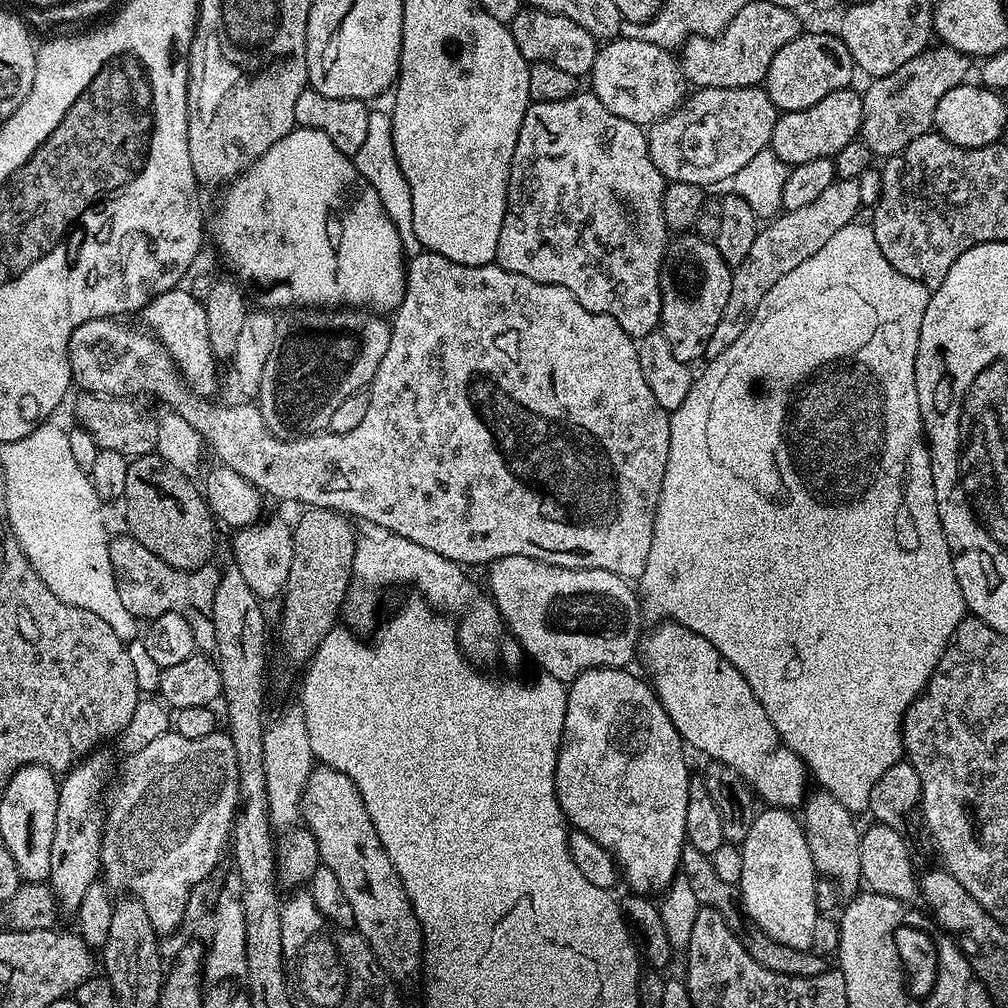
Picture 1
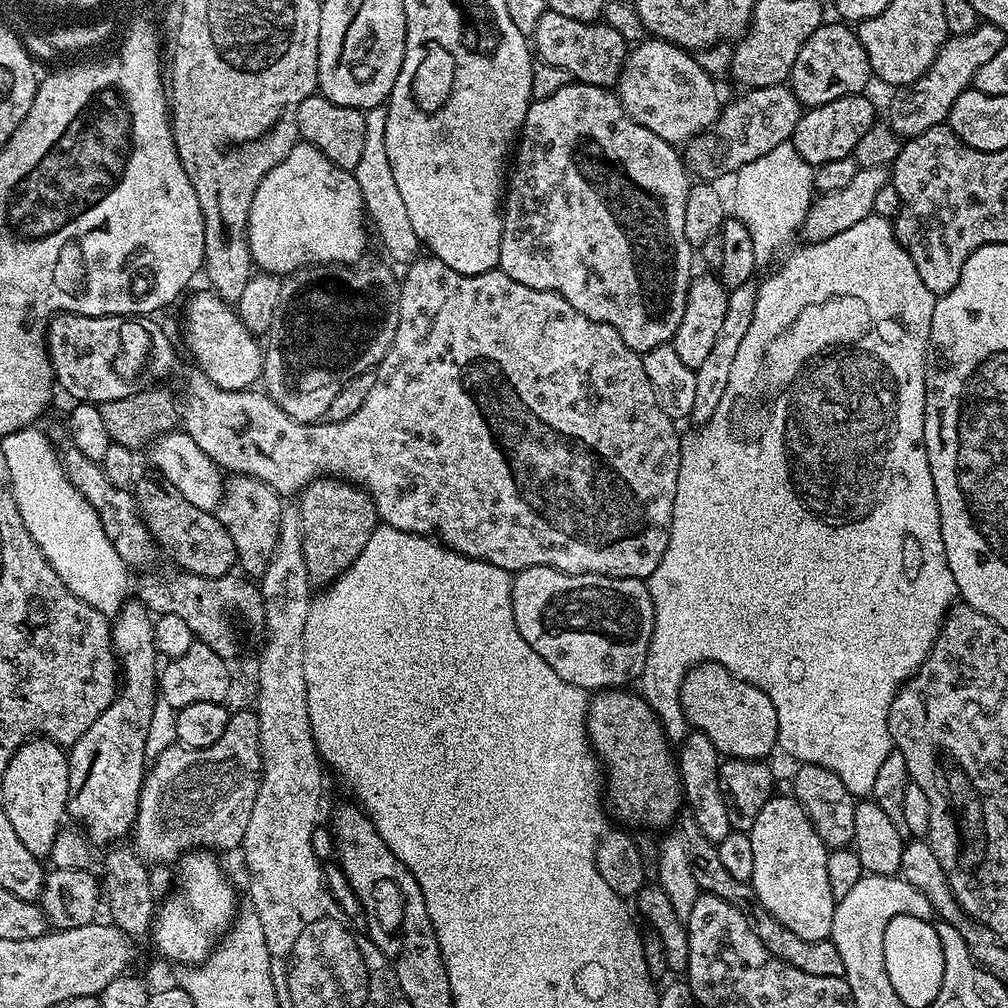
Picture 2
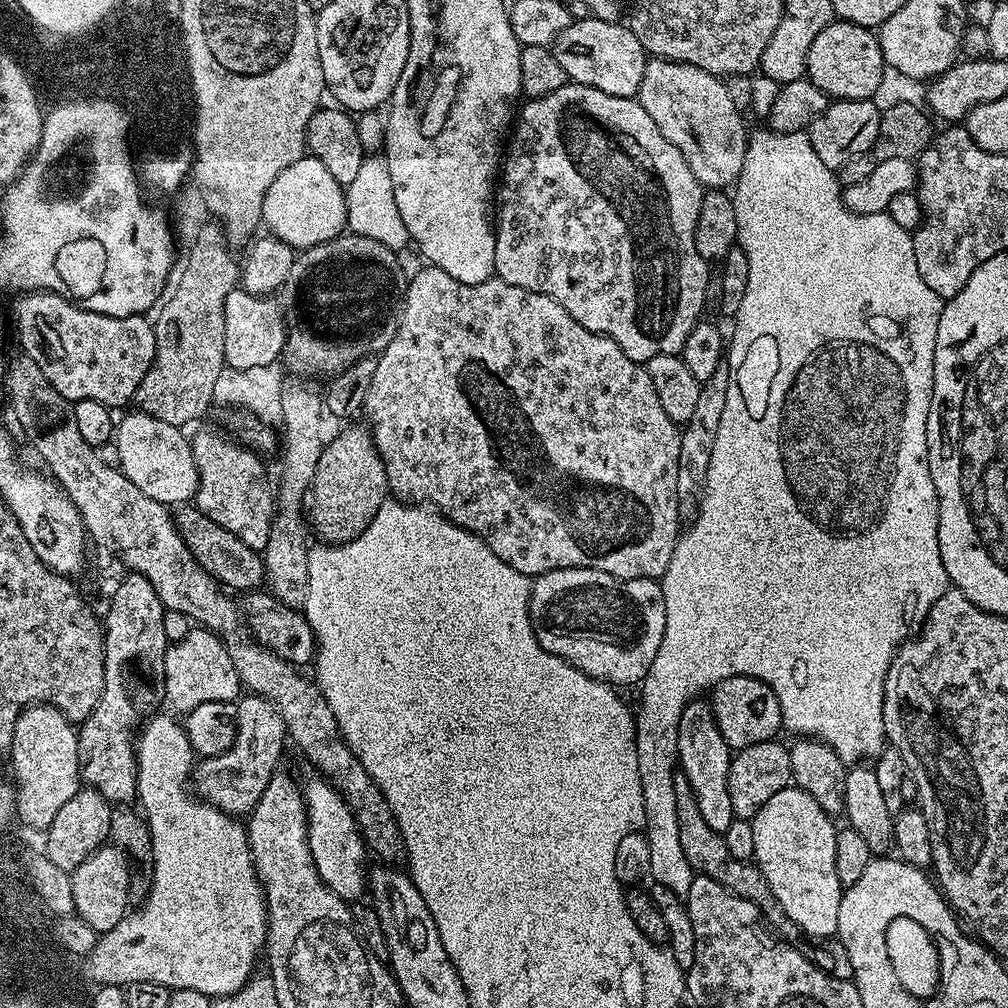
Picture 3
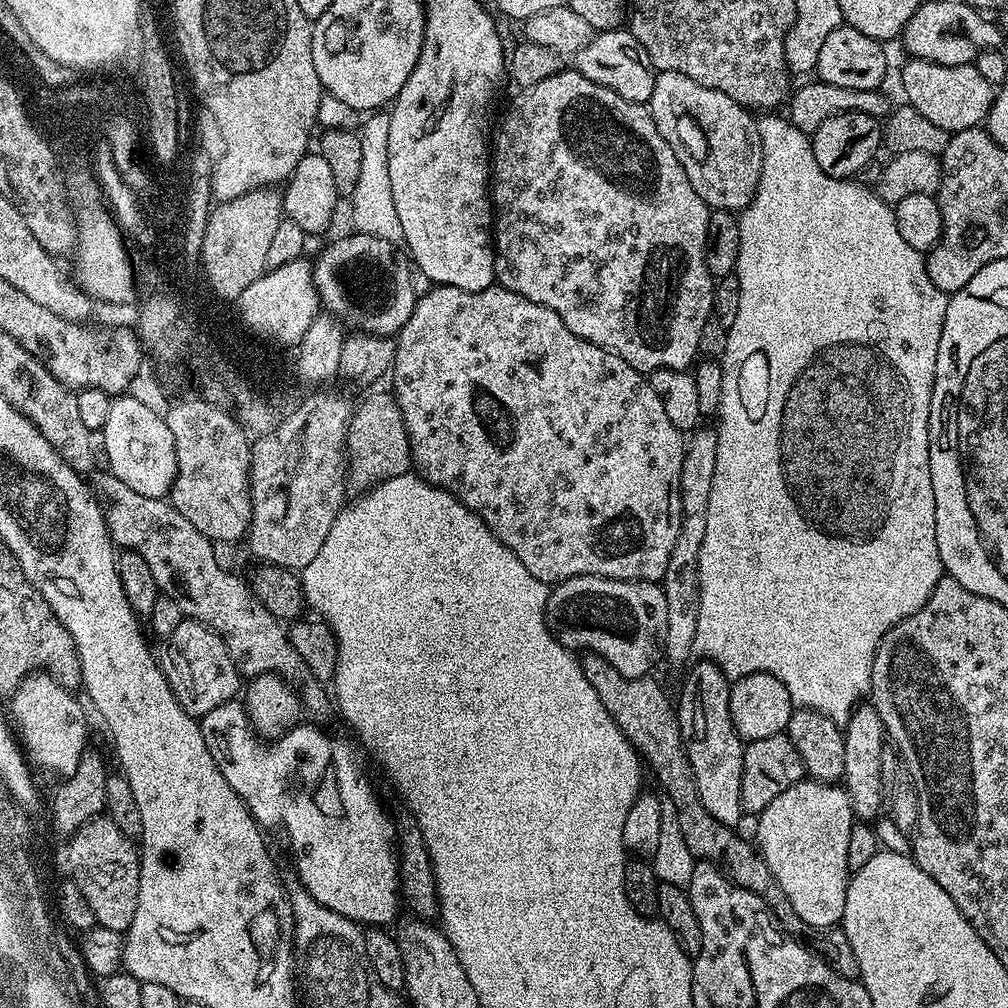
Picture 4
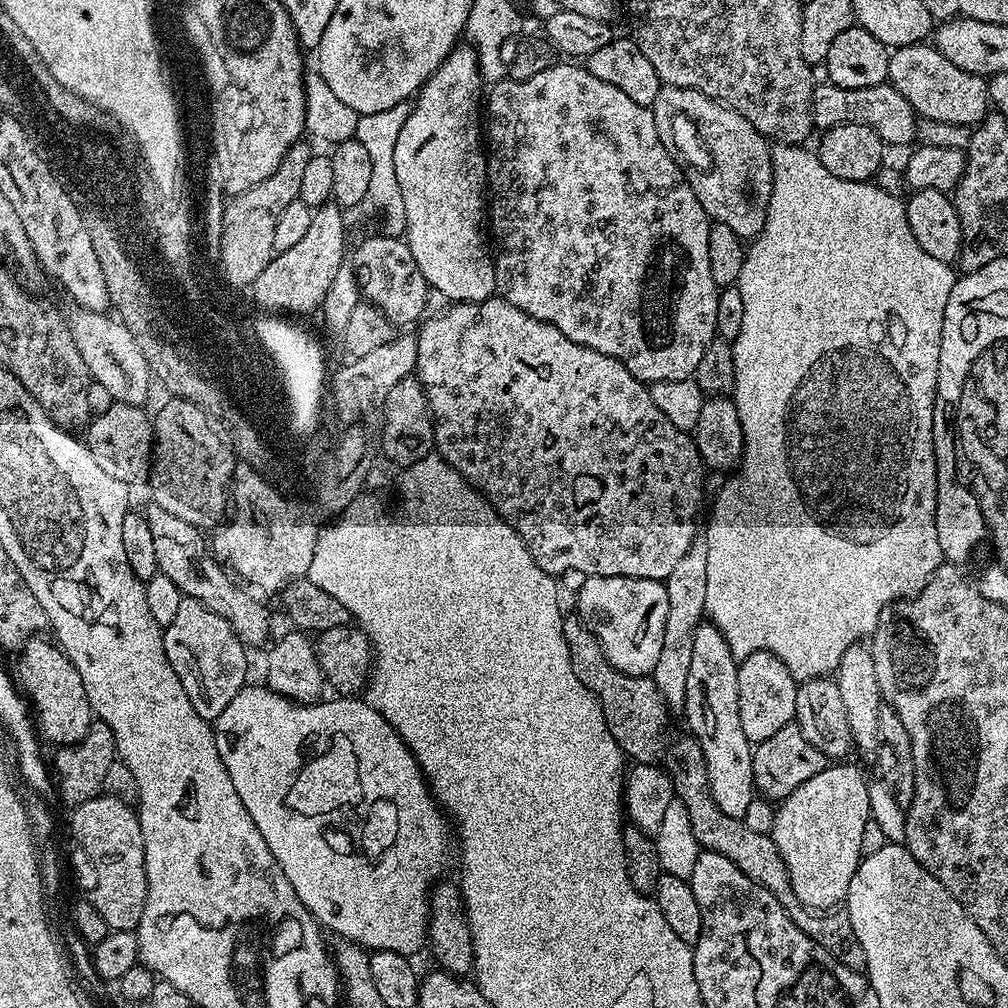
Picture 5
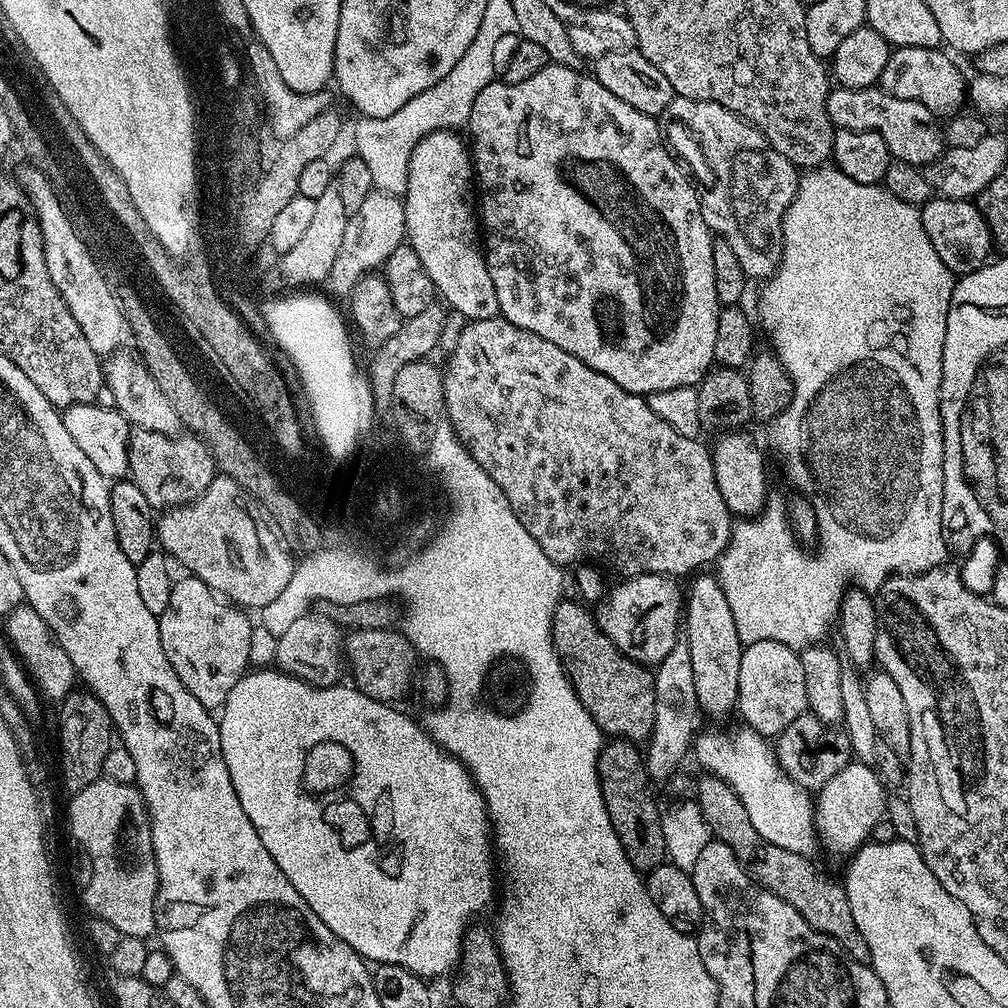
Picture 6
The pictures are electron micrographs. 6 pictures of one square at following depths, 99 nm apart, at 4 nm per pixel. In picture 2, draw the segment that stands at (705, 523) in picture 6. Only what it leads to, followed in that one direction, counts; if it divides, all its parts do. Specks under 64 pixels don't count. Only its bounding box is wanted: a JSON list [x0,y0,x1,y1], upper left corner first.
[180,254,682,581]

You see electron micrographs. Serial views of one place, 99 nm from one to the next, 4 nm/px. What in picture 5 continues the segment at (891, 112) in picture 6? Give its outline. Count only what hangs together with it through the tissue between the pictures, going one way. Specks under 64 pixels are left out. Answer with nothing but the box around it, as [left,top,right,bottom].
[812,82,916,145]

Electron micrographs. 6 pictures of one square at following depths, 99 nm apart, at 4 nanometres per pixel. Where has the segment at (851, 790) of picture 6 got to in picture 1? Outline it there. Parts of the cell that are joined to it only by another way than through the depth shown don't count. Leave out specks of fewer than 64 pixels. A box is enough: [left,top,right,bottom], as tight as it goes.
[738,806,818,949]

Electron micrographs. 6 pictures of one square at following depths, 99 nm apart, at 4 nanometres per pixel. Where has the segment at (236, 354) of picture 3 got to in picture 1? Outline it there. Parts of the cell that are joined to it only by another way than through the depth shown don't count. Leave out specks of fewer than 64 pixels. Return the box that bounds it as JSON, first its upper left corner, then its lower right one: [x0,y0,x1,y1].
[142,286,218,398]

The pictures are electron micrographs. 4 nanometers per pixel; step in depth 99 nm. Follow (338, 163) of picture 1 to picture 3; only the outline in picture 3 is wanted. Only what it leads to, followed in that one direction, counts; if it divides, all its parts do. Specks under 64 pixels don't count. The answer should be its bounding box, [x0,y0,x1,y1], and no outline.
[260,154,348,250]

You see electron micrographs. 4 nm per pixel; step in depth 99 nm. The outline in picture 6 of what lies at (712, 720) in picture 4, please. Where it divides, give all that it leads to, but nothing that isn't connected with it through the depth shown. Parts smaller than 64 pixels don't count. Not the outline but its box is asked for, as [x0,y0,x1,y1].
[682,575,745,720]

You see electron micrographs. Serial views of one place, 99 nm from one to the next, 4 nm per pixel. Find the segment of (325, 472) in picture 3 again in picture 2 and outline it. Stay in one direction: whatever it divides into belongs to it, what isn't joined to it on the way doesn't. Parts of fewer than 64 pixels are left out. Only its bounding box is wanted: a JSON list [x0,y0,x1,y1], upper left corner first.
[299,478,378,586]

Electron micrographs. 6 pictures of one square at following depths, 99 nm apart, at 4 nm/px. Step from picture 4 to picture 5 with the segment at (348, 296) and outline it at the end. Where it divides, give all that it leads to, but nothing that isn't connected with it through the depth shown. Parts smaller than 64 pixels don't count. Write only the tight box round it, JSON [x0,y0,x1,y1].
[350,234,430,325]

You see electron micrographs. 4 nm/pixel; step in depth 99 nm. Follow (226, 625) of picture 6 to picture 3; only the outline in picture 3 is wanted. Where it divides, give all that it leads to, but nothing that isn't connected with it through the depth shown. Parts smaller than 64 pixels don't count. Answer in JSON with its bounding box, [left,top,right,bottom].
[162,626,242,714]

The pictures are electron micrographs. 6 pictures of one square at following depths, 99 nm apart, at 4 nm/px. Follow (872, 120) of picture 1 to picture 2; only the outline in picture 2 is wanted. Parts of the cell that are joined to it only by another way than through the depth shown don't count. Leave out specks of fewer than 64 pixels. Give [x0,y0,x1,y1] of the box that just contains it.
[886,22,1006,138]

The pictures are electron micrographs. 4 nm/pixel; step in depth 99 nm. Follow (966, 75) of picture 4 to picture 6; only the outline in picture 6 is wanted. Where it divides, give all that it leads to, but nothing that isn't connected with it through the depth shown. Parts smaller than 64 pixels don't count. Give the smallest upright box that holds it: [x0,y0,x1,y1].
[879,48,966,118]

